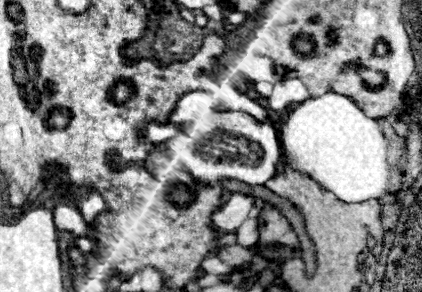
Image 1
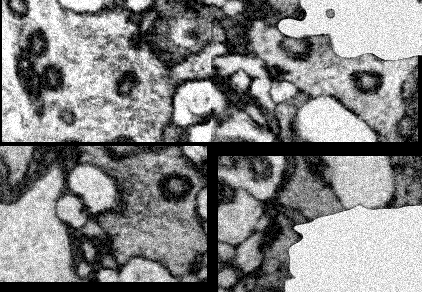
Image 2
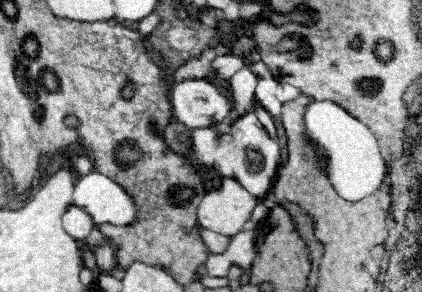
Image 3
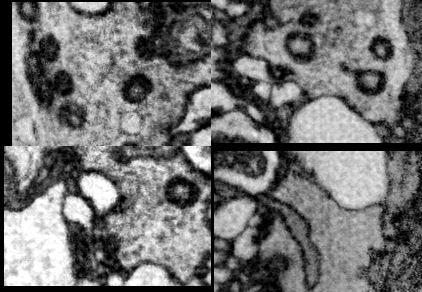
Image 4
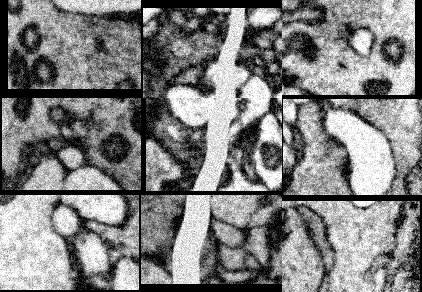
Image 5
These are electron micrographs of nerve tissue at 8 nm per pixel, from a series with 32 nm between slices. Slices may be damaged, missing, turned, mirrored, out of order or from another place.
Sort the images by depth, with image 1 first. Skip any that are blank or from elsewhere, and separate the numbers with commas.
1, 4, 2, 3, 5

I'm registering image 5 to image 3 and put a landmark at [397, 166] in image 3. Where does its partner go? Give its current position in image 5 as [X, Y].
[411, 172]

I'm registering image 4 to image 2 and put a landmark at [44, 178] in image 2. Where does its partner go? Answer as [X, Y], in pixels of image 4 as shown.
[51, 181]

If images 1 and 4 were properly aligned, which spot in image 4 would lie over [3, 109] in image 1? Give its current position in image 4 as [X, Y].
[18, 105]

